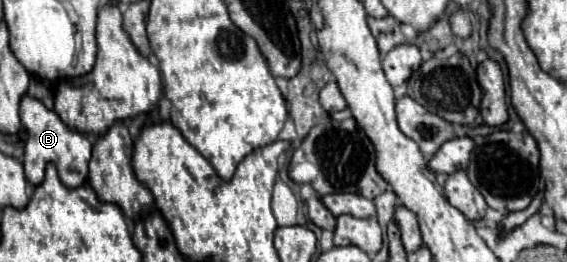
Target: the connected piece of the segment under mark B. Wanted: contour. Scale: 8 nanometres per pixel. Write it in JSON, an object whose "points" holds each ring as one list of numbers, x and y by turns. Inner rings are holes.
{"points":[[23,95,21,97,21,107,19,107,21,123,23,129,27,131,27,141,25,141,25,155,23,155,23,165,25,165,25,177,33,183,39,185,43,181,45,165,51,161,55,163,59,171,59,179,67,187,79,187,85,177,89,175,89,159,91,159,91,141,87,139,85,133,75,131,67,127,61,117,47,109,39,99]]}

